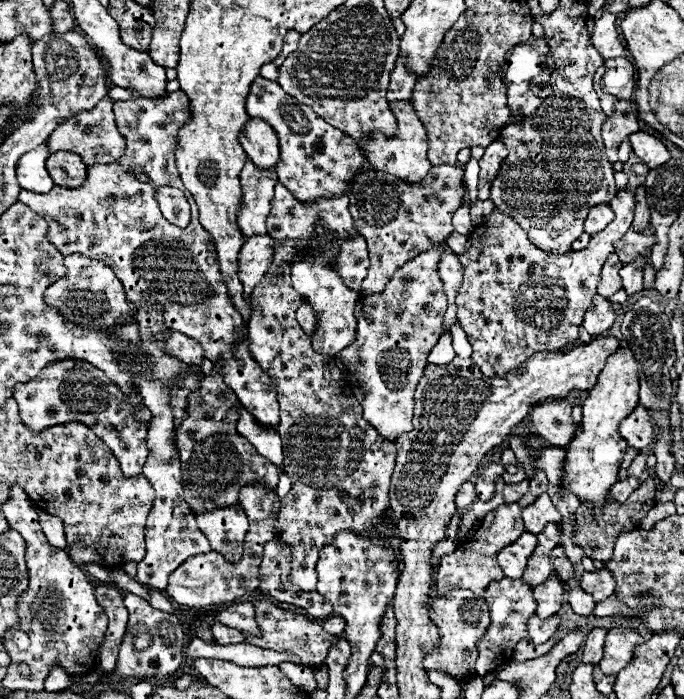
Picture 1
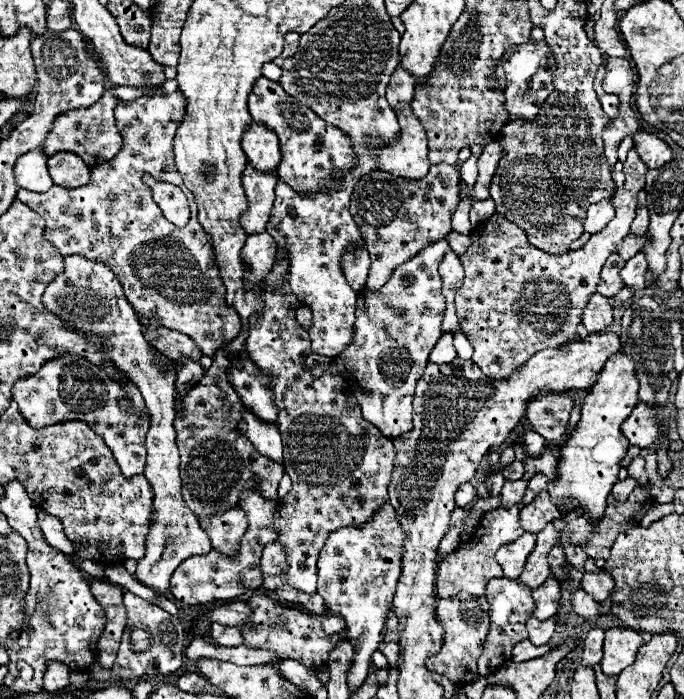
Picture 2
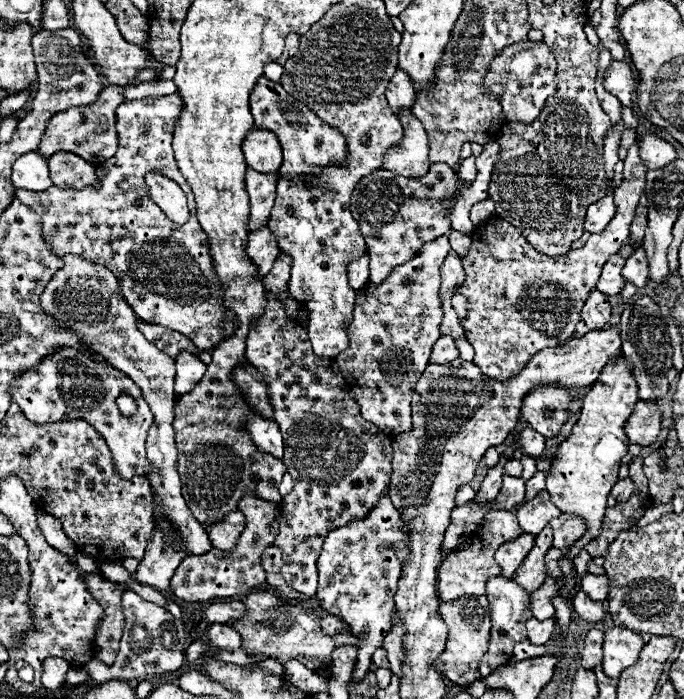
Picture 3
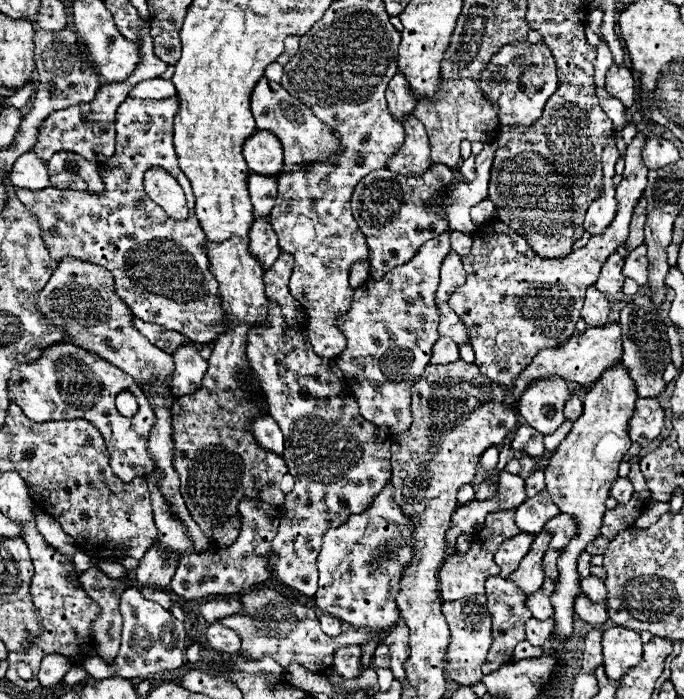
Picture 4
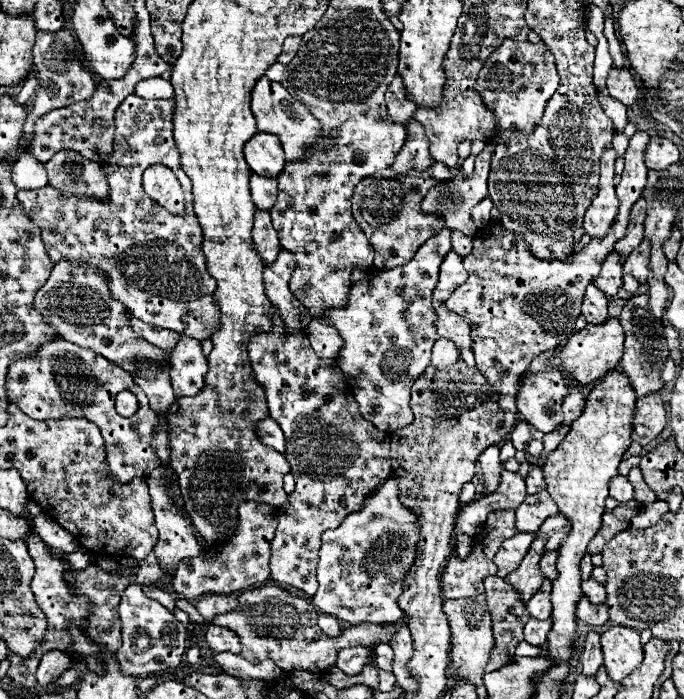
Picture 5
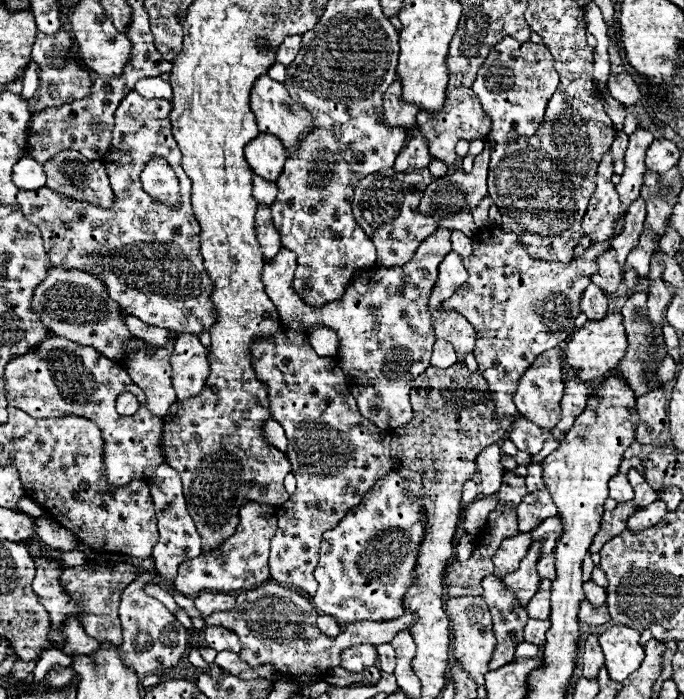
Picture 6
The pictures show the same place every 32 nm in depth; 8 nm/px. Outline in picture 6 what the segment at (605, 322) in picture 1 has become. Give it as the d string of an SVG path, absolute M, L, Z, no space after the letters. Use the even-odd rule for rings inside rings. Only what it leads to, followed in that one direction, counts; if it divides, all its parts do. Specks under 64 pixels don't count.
M588 284L582 294L580 310L588 316L588 320L602 320L608 312L608 296L596 284Z

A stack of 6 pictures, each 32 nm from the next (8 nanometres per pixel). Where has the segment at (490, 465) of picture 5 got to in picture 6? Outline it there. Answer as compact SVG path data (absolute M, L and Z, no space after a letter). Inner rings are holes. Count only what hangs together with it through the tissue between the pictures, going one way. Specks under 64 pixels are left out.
M492 444L484 448L476 458L478 472L482 476L482 494L492 494L500 488L504 466L500 464L500 446Z

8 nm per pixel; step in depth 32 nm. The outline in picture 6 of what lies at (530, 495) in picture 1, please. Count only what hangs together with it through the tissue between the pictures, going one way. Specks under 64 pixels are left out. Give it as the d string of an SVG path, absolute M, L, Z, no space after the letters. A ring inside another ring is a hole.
M528 464L528 476L526 476L526 486L528 492L538 492L544 488L544 480L542 480L542 472L538 464Z

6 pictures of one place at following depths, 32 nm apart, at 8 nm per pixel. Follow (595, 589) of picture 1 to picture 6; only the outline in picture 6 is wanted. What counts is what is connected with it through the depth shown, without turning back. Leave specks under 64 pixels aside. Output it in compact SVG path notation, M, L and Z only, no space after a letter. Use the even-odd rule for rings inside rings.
M588 580L588 582L584 582L584 592L586 592L586 600L590 602L590 604L594 604L594 606L602 606L604 602L606 602L606 590L602 588L602 586L598 586L596 582L592 582L592 580Z

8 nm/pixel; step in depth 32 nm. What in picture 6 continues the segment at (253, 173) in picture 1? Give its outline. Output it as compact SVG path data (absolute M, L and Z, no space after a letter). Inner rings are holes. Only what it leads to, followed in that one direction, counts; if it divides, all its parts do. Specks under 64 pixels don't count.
M252 176L252 196L258 204L262 206L272 206L272 202L276 200L276 182L270 182L270 180L264 180L260 176Z

